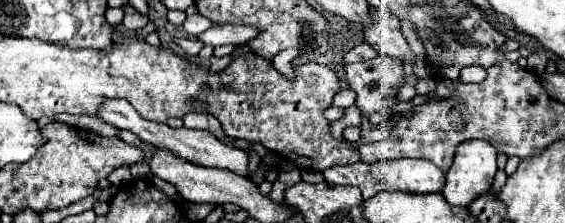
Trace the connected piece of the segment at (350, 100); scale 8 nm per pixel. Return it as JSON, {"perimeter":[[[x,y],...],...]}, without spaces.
{"perimeter":[[[343,88],[343,90],[339,90],[339,92],[335,94],[335,98],[333,98],[331,104],[337,106],[337,108],[349,108],[349,106],[355,104],[355,96],[353,96],[347,88]]]}

